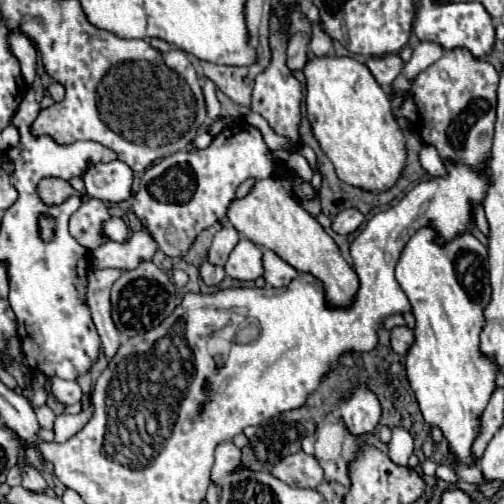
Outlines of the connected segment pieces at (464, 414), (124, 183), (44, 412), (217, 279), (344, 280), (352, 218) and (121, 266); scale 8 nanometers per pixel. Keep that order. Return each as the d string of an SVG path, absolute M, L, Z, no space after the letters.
M428 224L420 228L404 246L396 266L396 280L406 292L412 304L412 314L416 318L414 344L408 348L406 354L406 370L408 382L420 404L420 412L430 426L438 426L442 430L458 462L474 464L470 446L476 438L480 414L494 392L494 378L498 374L494 362L490 358L484 358L478 348L478 338L484 326L482 310L490 302L492 292L488 282L488 250L472 232L460 232L452 240L438 244L438 232Z
M112 160L108 164L90 166L88 174L82 180L90 198L102 202L122 202L130 196L132 170L128 164Z
M48 406L36 408L36 416L38 416L38 424L40 424L42 428L50 428L50 430L52 430L54 420L56 420L56 414L54 414Z
M204 260L202 266L200 266L200 276L202 276L206 286L216 286L216 284L220 284L224 280L226 274L224 274L224 268L212 266L212 264L208 264L208 260Z
M276 178L258 180L254 190L242 200L232 200L228 208L230 224L258 246L266 246L300 274L312 274L324 284L326 304L330 308L348 308L360 288L358 274L344 260L336 242L324 232L316 218L312 218Z
M348 208L348 210L342 210L334 222L332 222L332 230L338 232L338 234L352 234L358 230L358 226L364 222L364 214L356 208Z
M134 232L126 242L104 242L96 250L92 250L92 258L100 268L116 268L116 270L134 270L140 262L146 262L156 252L154 238L146 232Z

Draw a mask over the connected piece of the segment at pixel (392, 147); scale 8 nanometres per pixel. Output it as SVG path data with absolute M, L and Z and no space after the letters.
M314 56L306 62L302 72L306 76L306 116L320 148L332 160L338 178L364 190L386 190L394 186L406 164L404 136L392 114L386 92L372 78L368 66L350 56Z

